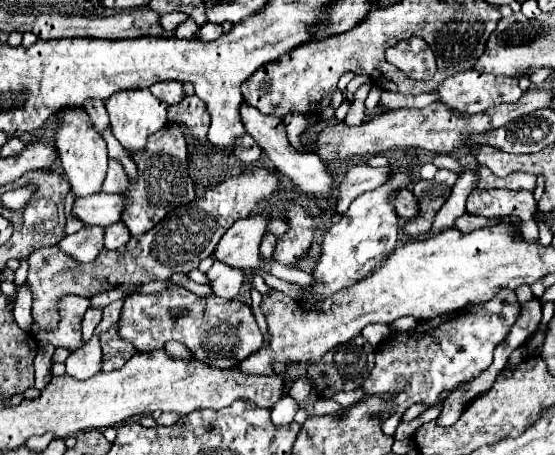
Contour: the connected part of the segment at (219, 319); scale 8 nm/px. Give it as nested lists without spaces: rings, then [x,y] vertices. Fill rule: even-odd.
[[[180,287],[154,295],[128,295],[118,319],[118,335],[130,341],[136,351],[150,353],[162,349],[166,341],[184,343],[198,361],[216,369],[232,369],[248,355],[262,347],[262,331],[256,323],[252,309],[240,299],[202,299],[192,291]]]

